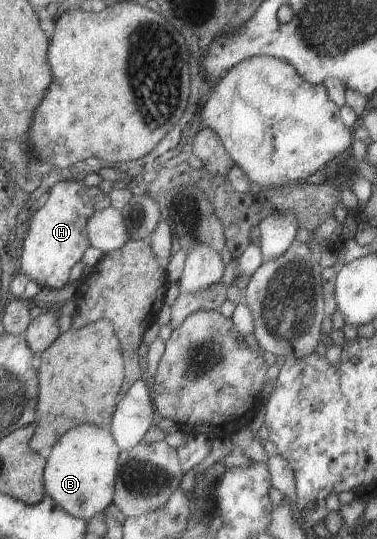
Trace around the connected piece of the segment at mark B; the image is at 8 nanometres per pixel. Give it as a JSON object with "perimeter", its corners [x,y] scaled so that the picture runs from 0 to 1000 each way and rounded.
{"perimeter":[[[241,785],[204,788],[172,800],[133,831],[117,868],[117,913],[172,950],[212,963],[260,957],[297,931],[318,831],[289,794]]]}

